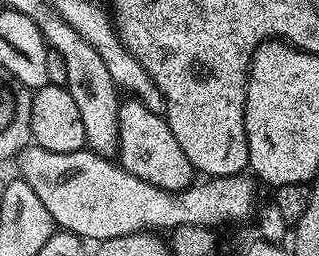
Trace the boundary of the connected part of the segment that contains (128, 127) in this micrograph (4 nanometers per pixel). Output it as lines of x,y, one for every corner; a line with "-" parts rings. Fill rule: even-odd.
126,100
118,107
118,152
117,161
122,169
132,176
155,186
157,190
186,190
196,181
194,166
184,156
176,136
168,128
165,117
144,108
144,104

